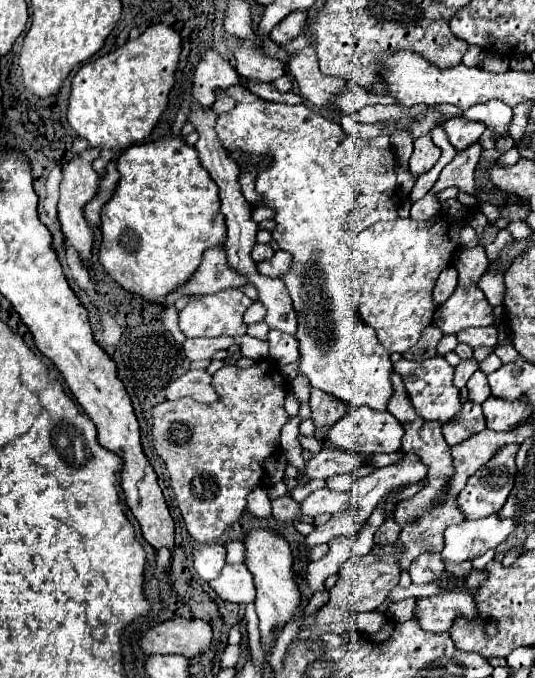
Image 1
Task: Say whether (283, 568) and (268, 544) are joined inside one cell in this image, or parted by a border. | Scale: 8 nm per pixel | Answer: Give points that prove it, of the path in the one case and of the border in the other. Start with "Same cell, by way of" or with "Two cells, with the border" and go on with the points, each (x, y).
Same cell, by way of (271, 556)

